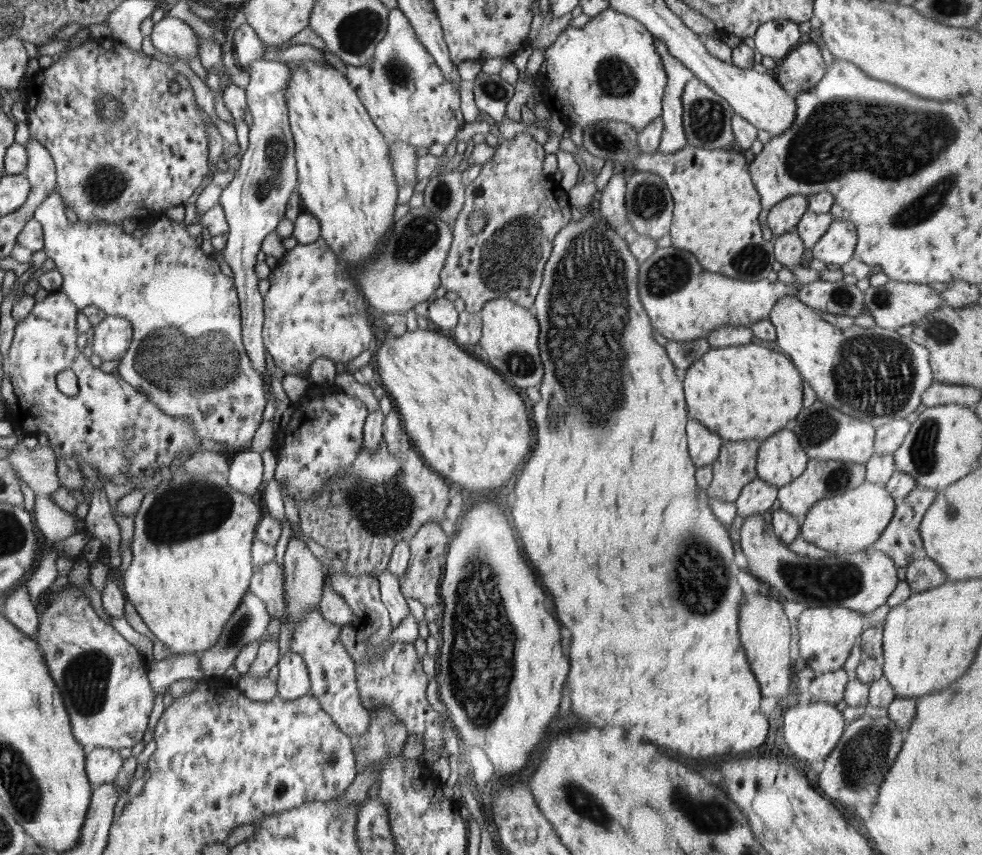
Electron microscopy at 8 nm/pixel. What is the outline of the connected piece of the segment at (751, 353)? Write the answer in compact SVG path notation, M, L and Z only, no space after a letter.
M750 342L746 345L711 348L686 369L683 389L687 415L726 441L764 441L780 429L789 427L786 424L792 422L803 409L802 382L803 378L796 366L783 353L767 347Z

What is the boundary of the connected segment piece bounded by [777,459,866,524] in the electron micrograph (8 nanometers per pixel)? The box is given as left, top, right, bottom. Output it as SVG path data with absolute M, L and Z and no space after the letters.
M809 459L806 470L798 478L778 489L777 499L780 501L780 508L789 512L802 524L806 513L816 502L858 488L865 481L865 472L865 464Z

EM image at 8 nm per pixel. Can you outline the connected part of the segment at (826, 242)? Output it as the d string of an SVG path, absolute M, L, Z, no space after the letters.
M833 219L830 229L814 245L812 256L824 264L847 264L855 254L857 230L851 221Z

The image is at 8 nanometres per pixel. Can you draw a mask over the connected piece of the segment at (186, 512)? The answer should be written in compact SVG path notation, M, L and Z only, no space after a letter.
M177 471L172 474L170 479L162 479L160 484L150 493L145 493L144 501L141 503L141 509L133 517L135 522L135 531L131 543L132 562L124 574L124 590L126 598L130 604L134 605L146 626L155 634L158 640L161 640L171 651L171 654L196 653L202 654L208 650L218 640L225 624L230 620L232 613L239 607L243 596L249 590L251 576L256 567L252 564L252 545L255 538L255 530L263 517L265 509L259 499L251 498L232 488L227 479L227 475L220 473L213 476L205 476L200 473L193 475L184 471Z

